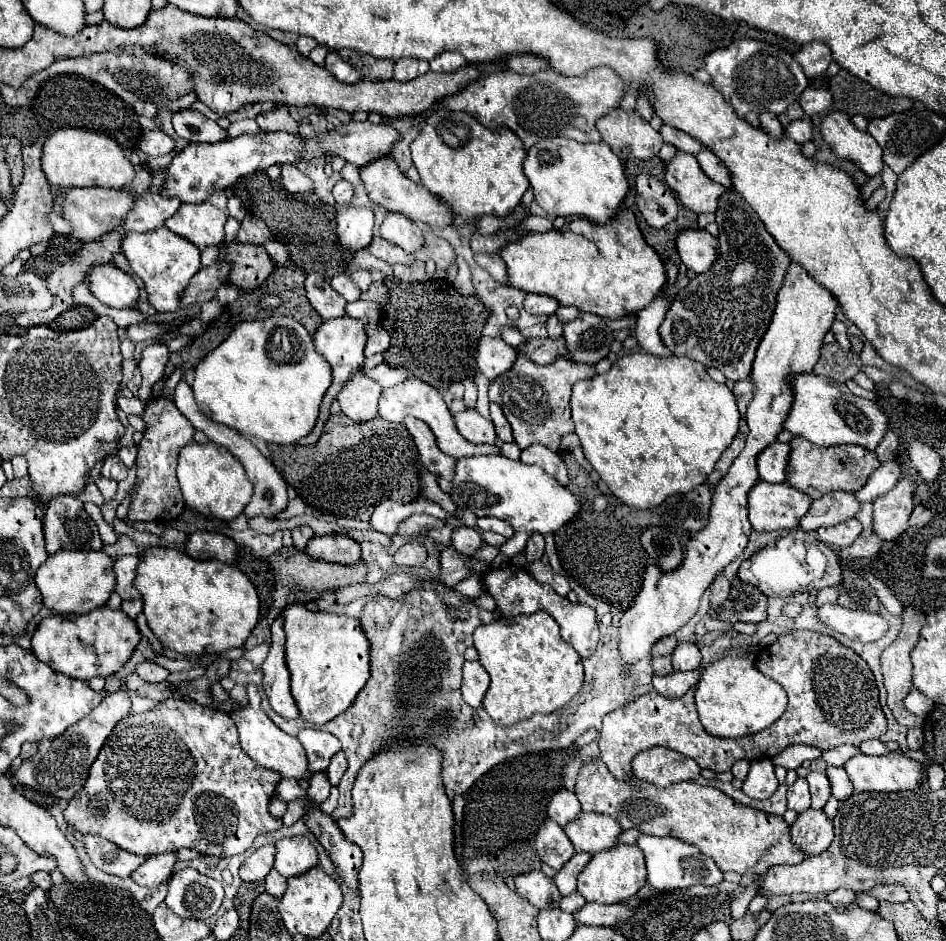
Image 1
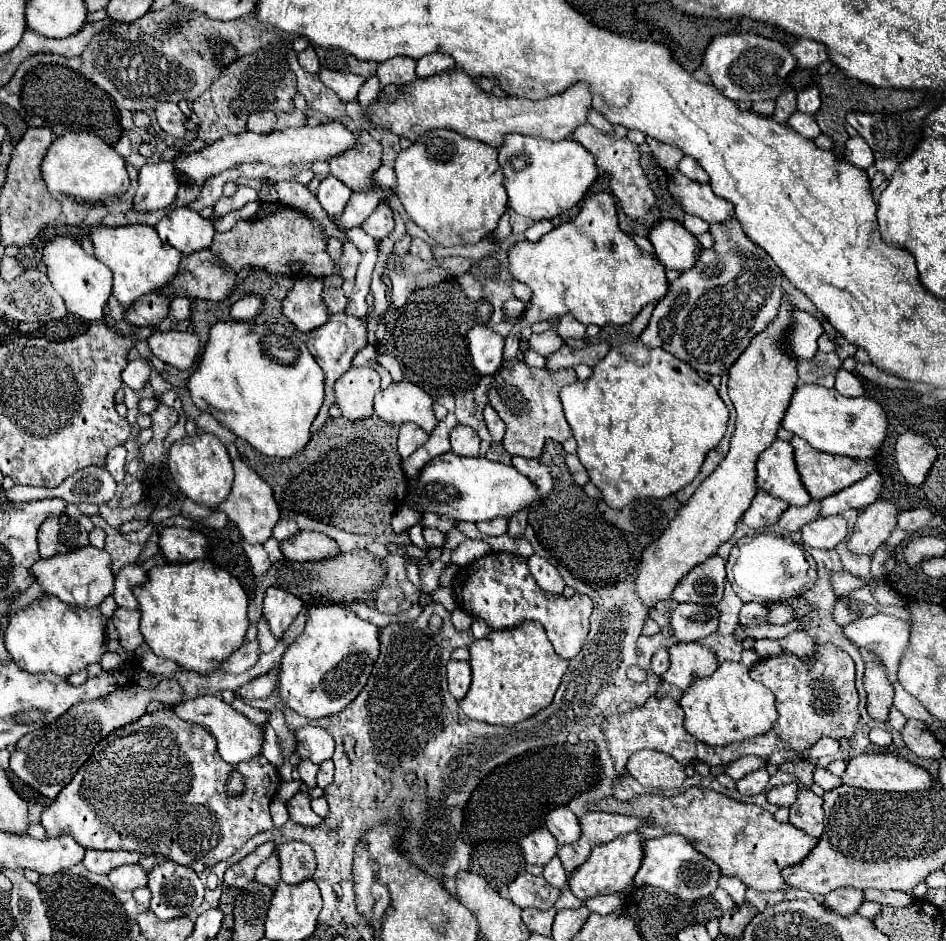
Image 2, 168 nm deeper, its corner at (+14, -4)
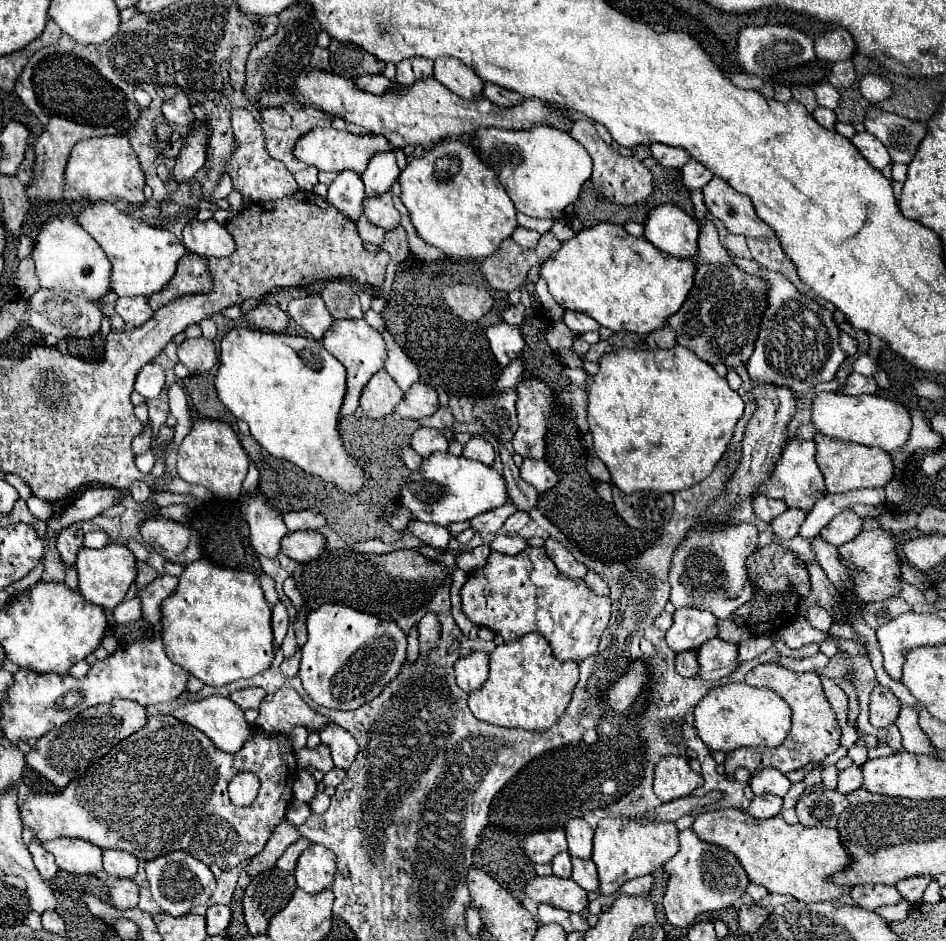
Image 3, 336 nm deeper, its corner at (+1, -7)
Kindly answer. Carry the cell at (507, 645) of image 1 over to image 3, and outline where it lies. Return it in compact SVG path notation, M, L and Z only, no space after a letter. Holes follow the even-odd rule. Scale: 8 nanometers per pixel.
M531 632L519 640L497 646L489 654L489 678L483 684L483 688L469 694L469 708L477 720L487 722L487 724L523 728L523 730L545 730L545 728L553 726L559 720L559 716L563 714L563 710L567 708L577 680L579 680L577 662L555 660L549 642L543 636L539 636L537 632Z

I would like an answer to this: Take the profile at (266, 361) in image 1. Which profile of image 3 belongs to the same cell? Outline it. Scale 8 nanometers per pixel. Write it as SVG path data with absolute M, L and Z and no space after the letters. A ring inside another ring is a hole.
M235 328L221 340L215 388L227 410L247 422L251 436L271 456L329 480L349 494L359 491L363 472L345 452L337 432L339 408L345 396L345 368L321 342L303 336Z

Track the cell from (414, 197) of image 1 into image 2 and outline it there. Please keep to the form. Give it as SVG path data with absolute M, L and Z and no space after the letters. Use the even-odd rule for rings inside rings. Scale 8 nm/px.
M362 131L354 149L344 151L328 159L330 173L344 181L352 191L362 191L372 185L372 173L382 163L382 145L368 133Z

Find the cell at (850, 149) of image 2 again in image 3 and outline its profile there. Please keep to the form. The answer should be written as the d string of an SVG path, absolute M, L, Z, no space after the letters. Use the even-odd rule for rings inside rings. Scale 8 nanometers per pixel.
M857 132L851 142L853 142L853 146L861 152L861 156L863 156L873 168L883 170L883 168L891 162L889 152L885 150L885 146L883 146L873 134L869 134L869 132Z

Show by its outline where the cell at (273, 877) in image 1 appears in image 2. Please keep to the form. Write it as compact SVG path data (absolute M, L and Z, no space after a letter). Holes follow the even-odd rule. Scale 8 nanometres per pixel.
M276 853L256 869L256 881L270 885L272 889L280 883L280 859Z

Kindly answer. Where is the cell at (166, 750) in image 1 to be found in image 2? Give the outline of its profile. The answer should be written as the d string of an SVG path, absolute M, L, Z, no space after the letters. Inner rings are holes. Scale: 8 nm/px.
M156 709L156 711L150 711L146 715L142 715L138 721L134 723L128 723L116 731L112 731L108 737L104 737L96 747L94 747L94 753L88 757L88 761L78 769L78 773L74 775L74 779L58 793L58 797L42 811L40 815L40 823L42 827L46 829L46 835L72 835L84 849L108 849L108 851L114 851L114 849L124 849L124 851L138 851L138 853L144 853L144 855L158 855L158 857L166 857L166 859L172 859L176 863L182 863L182 865L192 865L194 861L202 861L206 867L212 867L224 859L228 859L230 855L234 855L250 837L262 833L262 831L268 831L274 827L272 819L270 819L270 811L268 811L268 805L270 801L274 799L278 787L280 787L282 779L278 775L278 769L266 759L266 757L254 757L254 761L242 761L240 765L232 767L228 765L216 751L216 741L212 739L212 735L202 729L200 725L190 725L188 721L182 721L180 717L176 717L176 713L172 709ZM238 769L244 779L246 779L246 791L240 795L240 797L234 797L230 799L226 795L226 779L230 775L230 771ZM182 821L182 847L178 843L178 825Z

